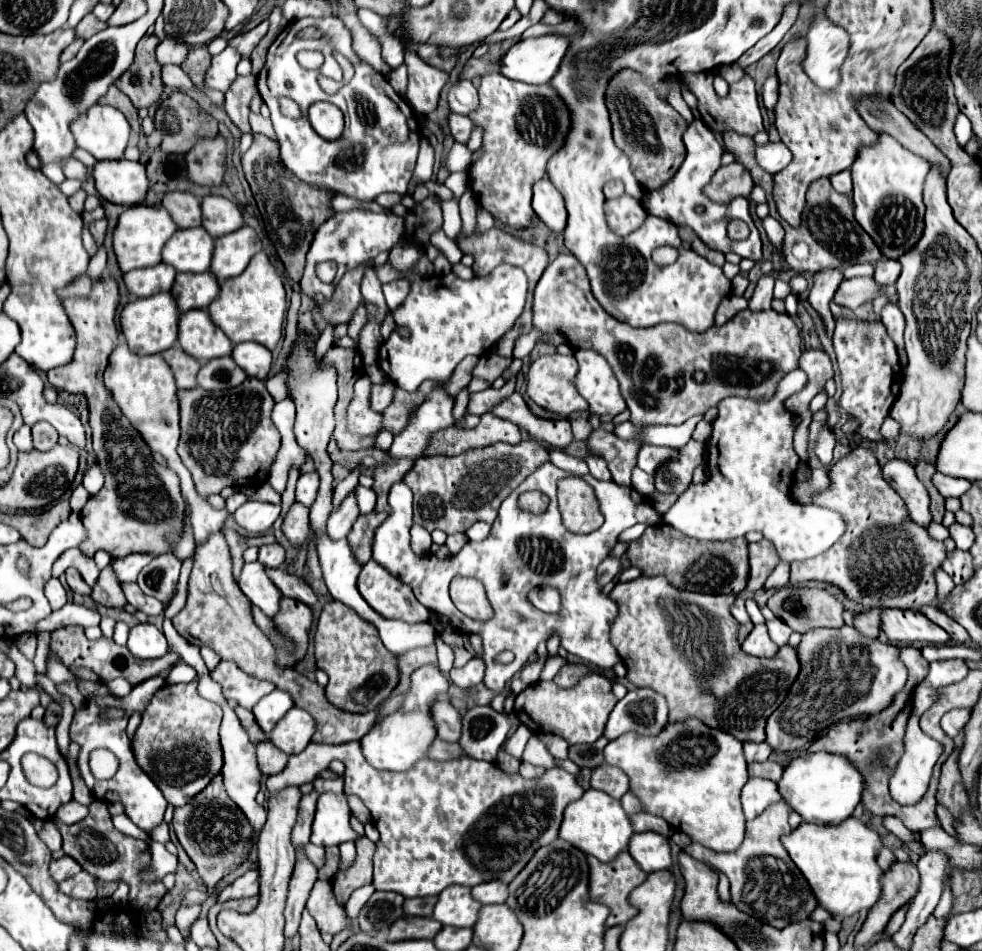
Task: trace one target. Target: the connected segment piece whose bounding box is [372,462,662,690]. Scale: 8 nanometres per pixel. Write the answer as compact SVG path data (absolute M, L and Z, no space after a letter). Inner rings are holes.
M550 462L540 466L502 502L498 518L492 524L490 536L482 542L468 542L460 550L460 554L450 556L446 560L440 560L432 554L416 558L414 552L410 550L410 529L414 524L413 493L402 480L390 488L388 504L392 510L388 518L376 528L372 542L372 558L380 566L384 566L390 574L410 584L416 598L426 608L452 618L454 626L460 632L480 634L484 642L484 662L486 662L484 684L490 690L504 690L504 686L512 680L512 676L524 668L524 664L532 654L536 654L538 644L548 642L552 636L558 636L560 646L566 648L570 654L576 654L584 662L594 664L598 668L608 670L616 662L620 662L618 652L612 650L612 644L608 640L610 624L618 616L618 604L610 598L610 594L602 592L596 578L596 568L610 554L610 550L618 542L618 536L626 528L638 522L656 524L662 522L662 516L654 510L650 500L642 498L634 488L618 486L616 482L596 480L592 474L586 474L584 480L590 486L594 486L594 492L600 500L604 524L590 534L572 534L562 524L556 500L556 482L564 476L568 476L568 472L556 468ZM526 490L540 490L546 496L550 496L550 506L544 514L530 514L518 506L518 496ZM456 574L466 578L478 578L484 584L488 600L494 608L494 618L490 622L470 620L454 606L448 594L448 586ZM540 584L556 586L560 590L562 594L560 614L538 612L532 606L532 602L528 602L528 592ZM520 614L526 618L526 624L520 620ZM504 650L512 650L516 658L510 664L500 666L500 662L496 662L496 656Z

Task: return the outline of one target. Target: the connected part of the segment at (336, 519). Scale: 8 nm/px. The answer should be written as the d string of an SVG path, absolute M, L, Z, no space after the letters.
M354 490L342 500L340 508L336 508L332 514L330 514L330 520L328 520L328 534L336 540L336 538L346 538L352 524L356 522L358 518L358 506L356 506L356 496L354 496Z

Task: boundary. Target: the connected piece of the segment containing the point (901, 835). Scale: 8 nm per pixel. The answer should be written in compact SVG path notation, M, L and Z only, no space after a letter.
M894 816L883 817L883 825L903 843L916 840L916 834L910 832L910 830L902 824L901 820Z

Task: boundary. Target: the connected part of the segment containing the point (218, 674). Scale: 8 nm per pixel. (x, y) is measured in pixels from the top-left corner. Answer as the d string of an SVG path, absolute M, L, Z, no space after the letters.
M222 660L212 672L212 680L222 686L228 700L236 700L244 708L252 708L260 698L268 696L276 686L268 680L258 680L244 674L232 660Z

